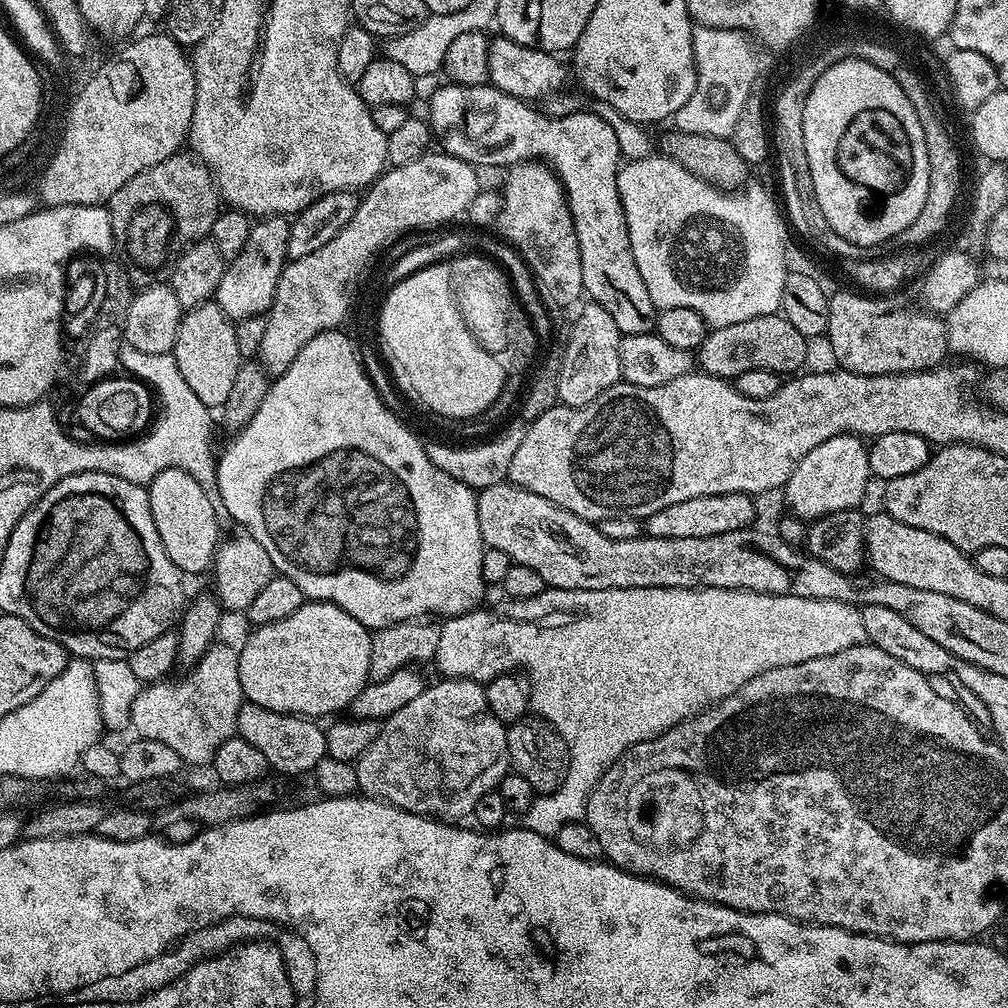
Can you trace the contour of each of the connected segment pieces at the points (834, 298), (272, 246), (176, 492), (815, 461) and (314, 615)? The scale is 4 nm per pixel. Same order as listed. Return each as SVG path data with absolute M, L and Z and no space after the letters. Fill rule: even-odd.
M832 292L828 298L828 331L826 341L832 347L832 356L845 372L863 376L898 376L902 372L925 372L945 363L949 355L948 326L939 315L927 310L915 312L912 308L891 308L887 299L872 294L855 296L852 292Z
M287 216L257 219L252 225L250 235L246 237L246 246L242 246L242 254L227 261L222 282L218 282L214 303L228 315L229 320L235 322L264 316L274 302L274 290L286 263L284 247L288 241L289 223Z
M177 468L162 470L162 474L158 474L146 487L150 514L154 518L154 526L158 526L158 538L162 538L166 554L170 554L170 562L178 566L181 574L189 577L199 572L207 573L216 559L216 550L222 540L222 524L216 518L213 497L193 476L186 474L186 470Z
M855 434L834 436L814 446L814 450L806 454L806 458L796 463L794 474L790 474L782 495L791 515L798 520L811 522L838 510L859 509L868 492L868 480L871 476L868 444Z
M305 602L301 608L294 610L294 614L290 614L290 618L282 618L282 622L261 624L251 631L248 641L238 648L238 678L242 682L247 703L266 706L266 710L285 712L291 716L331 717L351 706L364 685L369 683L372 632L362 626L358 618L346 614L346 610L338 606Z

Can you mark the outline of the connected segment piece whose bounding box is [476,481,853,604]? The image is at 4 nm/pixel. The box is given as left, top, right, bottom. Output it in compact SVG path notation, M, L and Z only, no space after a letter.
M509 481L481 489L477 493L476 505L478 506L478 526L482 533L485 547L500 550L510 557L513 563L528 566L532 570L537 571L547 587L568 589L573 592L573 594L606 589L720 588L728 591L769 593L772 596L789 595L798 598L810 598L811 600L836 600L848 604L848 583L853 579L847 573L834 570L832 566L826 565L820 559L809 556L797 548L792 548L779 536L779 533L773 531L770 533L764 530L754 530L755 527L749 526L742 530L732 530L729 533L710 535L708 538L654 538L647 534L641 534L634 539L612 539L602 534L600 528L595 523L580 519L570 511L562 510L561 507L557 506L556 503L550 502L549 499L542 498L541 495L534 494L533 491L518 487Z

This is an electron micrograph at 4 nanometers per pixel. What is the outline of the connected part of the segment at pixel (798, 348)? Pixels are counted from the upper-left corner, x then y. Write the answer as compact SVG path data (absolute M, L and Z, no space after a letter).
M771 312L762 318L746 318L746 322L734 322L734 326L712 328L699 346L698 368L710 376L721 378L734 378L738 374L746 374L746 370L796 374L805 367L803 364L808 360L808 344L809 337L798 334L798 330L790 326L783 314Z

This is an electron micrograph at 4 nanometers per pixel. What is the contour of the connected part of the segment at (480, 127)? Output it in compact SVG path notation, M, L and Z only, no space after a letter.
M444 82L444 85L428 100L426 119L432 129L433 137L438 141L439 147L443 151L447 152L449 156L466 161L477 169L501 168L501 170L504 170L514 164L527 164L529 162L543 162L547 164L556 173L556 177L560 180L560 185L564 187L564 196L567 198L570 206L570 218L574 218L574 234L578 234L578 250L582 254L582 282L584 283L584 291L590 297L591 303L602 306L602 310L606 310L606 314L610 314L610 318L614 318L614 326L618 326L621 336L646 334L653 331L656 327L658 310L646 290L646 282L642 282L642 274L638 274L638 262L634 262L634 250L630 250L630 230L626 226L626 210L622 206L622 198L618 194L618 178L616 175L620 173L622 167L622 155L618 146L617 134L605 119L598 114L594 114L591 110L571 112L565 116L549 116L543 111L540 111L541 113L538 112L534 108L537 107L534 107L529 101L514 98L510 94L492 87L491 83L479 84L478 86L462 86L461 84Z

